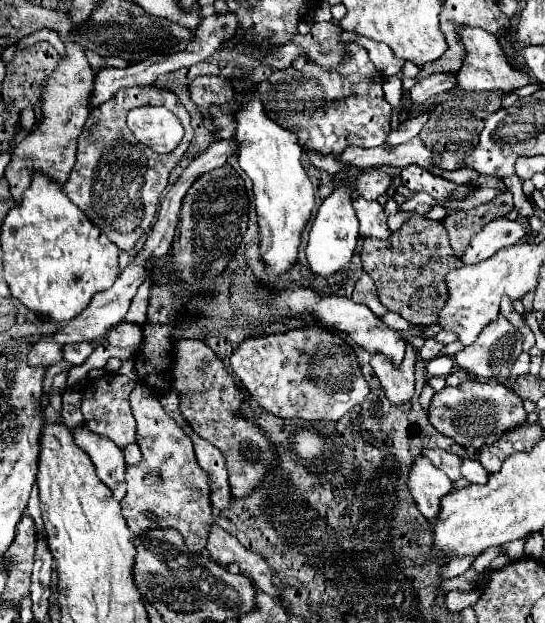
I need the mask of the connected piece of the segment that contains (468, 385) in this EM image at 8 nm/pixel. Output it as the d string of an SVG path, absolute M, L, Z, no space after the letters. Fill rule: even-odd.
M467 380L461 386L445 386L441 392L435 392L435 396L431 400L431 406L429 406L429 422L433 424L435 430L439 430L443 436L455 440L459 446L473 448L477 452L485 444L497 442L511 428L517 428L517 426L525 424L525 420L527 420L527 412L523 410L523 400L515 392L511 392L507 386L503 386L499 382Z

